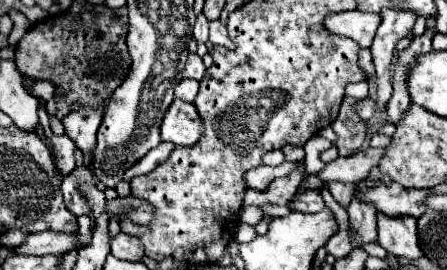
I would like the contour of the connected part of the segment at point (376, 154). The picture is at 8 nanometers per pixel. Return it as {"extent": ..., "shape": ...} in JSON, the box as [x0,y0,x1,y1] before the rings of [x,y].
{"extent":[315,149,383,185],"shape":[[[359,149],[357,153],[349,157],[337,157],[335,161],[327,163],[321,171],[315,175],[327,185],[331,181],[341,181],[341,183],[359,183],[369,175],[369,169],[375,167],[381,159],[383,151],[381,149]]]}

